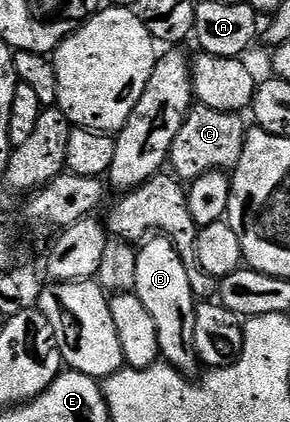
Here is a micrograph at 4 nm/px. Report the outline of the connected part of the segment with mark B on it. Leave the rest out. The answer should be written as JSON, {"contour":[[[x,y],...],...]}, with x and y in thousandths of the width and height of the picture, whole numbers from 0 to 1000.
{"contour":[[[531,559],[486,576],[469,616],[469,673],[455,694],[476,704],[483,720],[497,720],[497,730],[510,730],[510,749],[524,749],[538,768],[548,841],[621,884],[679,889],[690,860],[676,834],[676,709],[662,673],[648,673],[634,616],[621,616],[583,564]]]}

